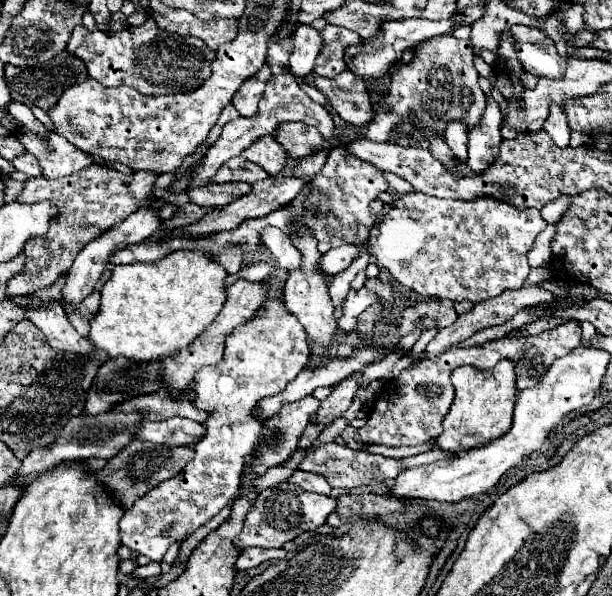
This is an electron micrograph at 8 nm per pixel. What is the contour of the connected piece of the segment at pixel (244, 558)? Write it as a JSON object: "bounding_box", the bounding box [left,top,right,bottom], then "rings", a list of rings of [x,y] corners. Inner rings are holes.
{"bounding_box":[236,548,286,572],"rings":[[[244,548],[240,552],[240,558],[236,560],[236,572],[240,570],[248,570],[248,568],[256,568],[262,562],[276,562],[282,560],[286,556],[286,550],[278,548],[278,550],[264,550],[264,548]]]}

